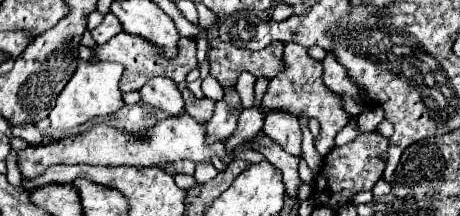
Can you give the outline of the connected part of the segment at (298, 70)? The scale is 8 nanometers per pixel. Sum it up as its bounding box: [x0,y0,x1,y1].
[262,43,348,157]

